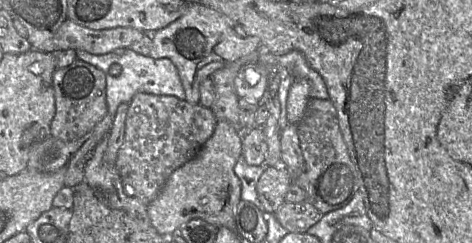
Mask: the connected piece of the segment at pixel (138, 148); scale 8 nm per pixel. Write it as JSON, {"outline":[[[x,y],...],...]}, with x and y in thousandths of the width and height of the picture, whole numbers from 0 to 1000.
{"outline":[[[288,387],[269,457],[265,564],[244,667],[265,790],[314,844],[369,700],[407,654],[449,560],[462,494],[447,444],[371,395]]]}

